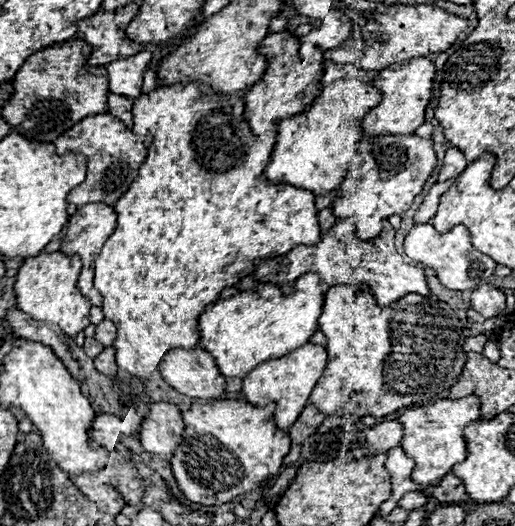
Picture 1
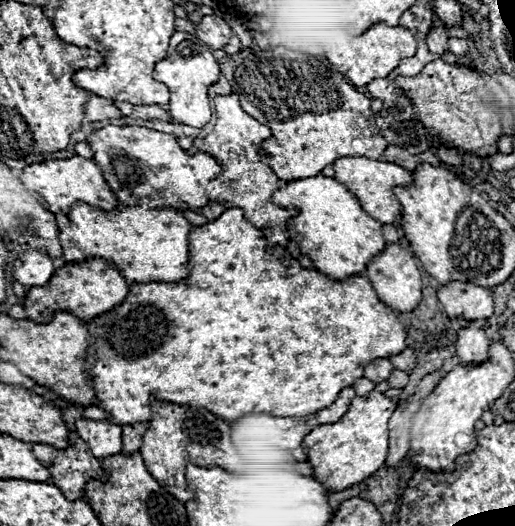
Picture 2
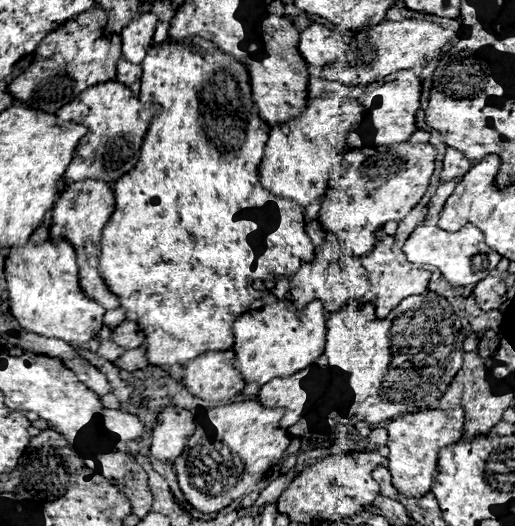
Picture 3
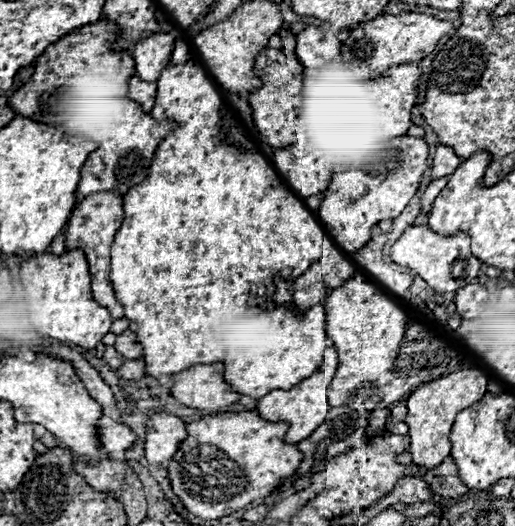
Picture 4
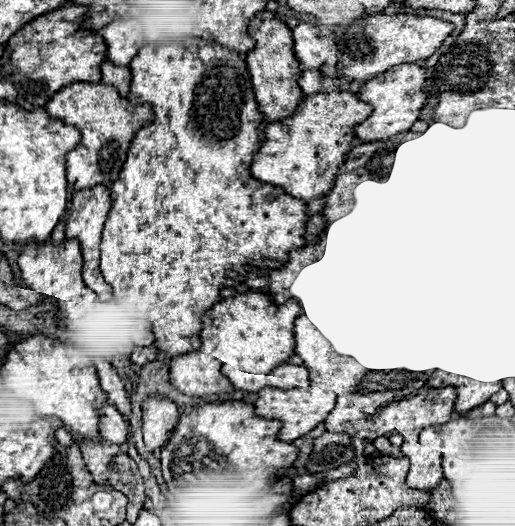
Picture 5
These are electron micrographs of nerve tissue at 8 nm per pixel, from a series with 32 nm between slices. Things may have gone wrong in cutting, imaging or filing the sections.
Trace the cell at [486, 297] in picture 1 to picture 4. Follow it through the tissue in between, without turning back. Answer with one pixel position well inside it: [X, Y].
[472, 303]

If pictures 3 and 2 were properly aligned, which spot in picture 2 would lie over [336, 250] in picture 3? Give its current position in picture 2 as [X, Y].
[221, 187]

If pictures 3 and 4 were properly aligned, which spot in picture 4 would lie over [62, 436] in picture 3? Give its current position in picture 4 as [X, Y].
[65, 452]

